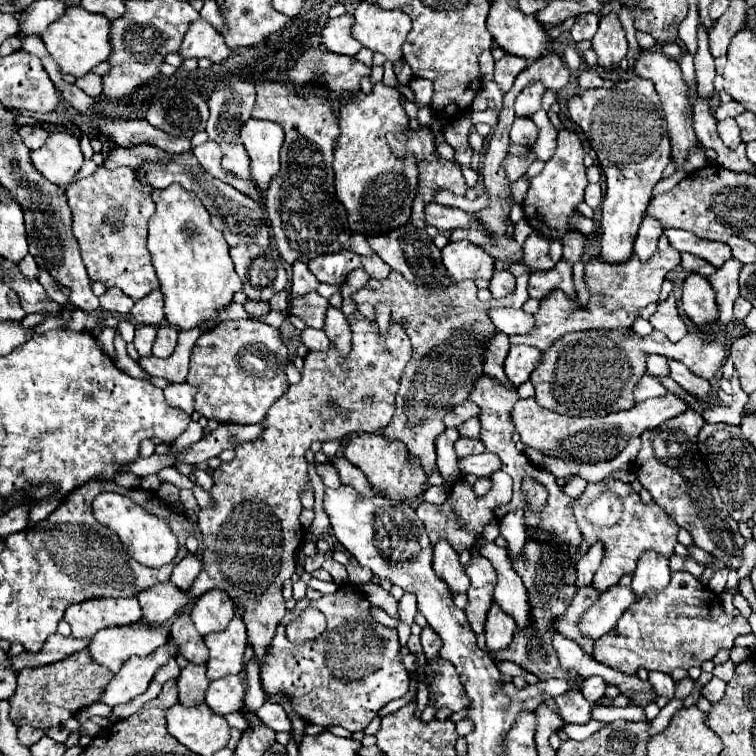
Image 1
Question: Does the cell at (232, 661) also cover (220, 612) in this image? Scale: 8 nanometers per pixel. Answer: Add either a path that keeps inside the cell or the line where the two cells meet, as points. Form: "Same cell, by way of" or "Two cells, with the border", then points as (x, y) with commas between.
Two cells, with the border (204, 637), (210, 634), (210, 632), (223, 631), (224, 628), (227, 628), (227, 625), (233, 618), (235, 607)

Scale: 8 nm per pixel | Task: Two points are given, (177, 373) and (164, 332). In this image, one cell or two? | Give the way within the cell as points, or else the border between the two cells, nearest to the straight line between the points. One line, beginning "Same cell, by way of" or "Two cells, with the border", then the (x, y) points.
Two cells, with the border (153, 355), (161, 359), (171, 356), (174, 353), (174, 350), (176, 349), (179, 340), (179, 331)

